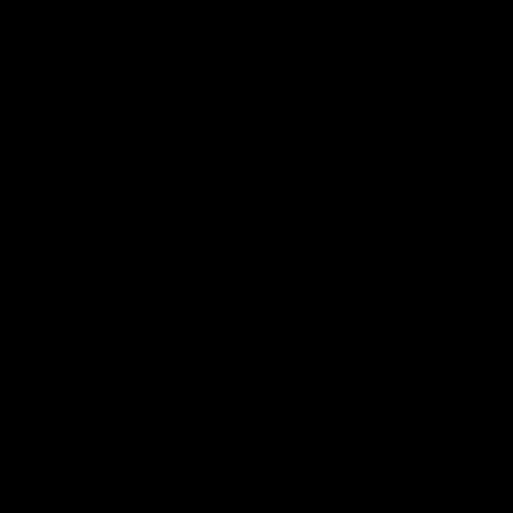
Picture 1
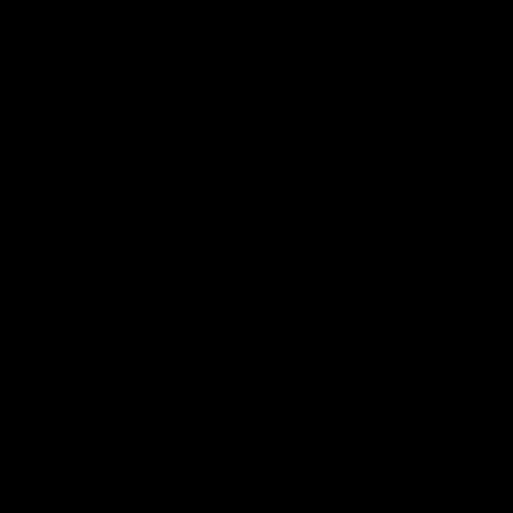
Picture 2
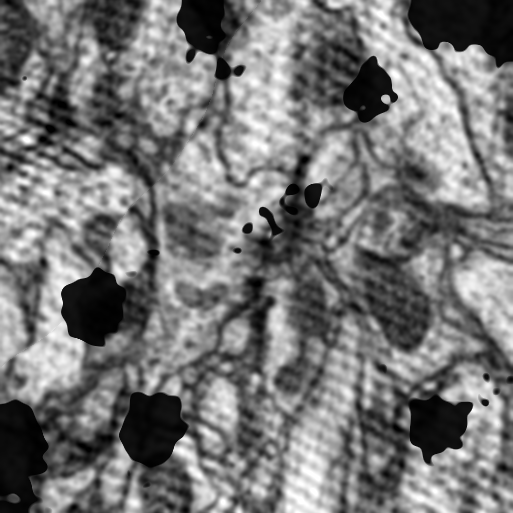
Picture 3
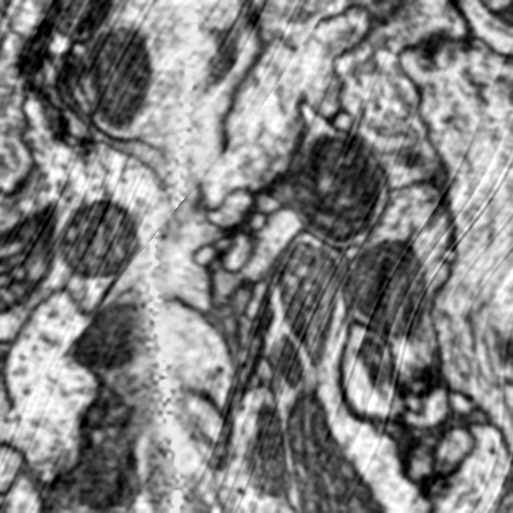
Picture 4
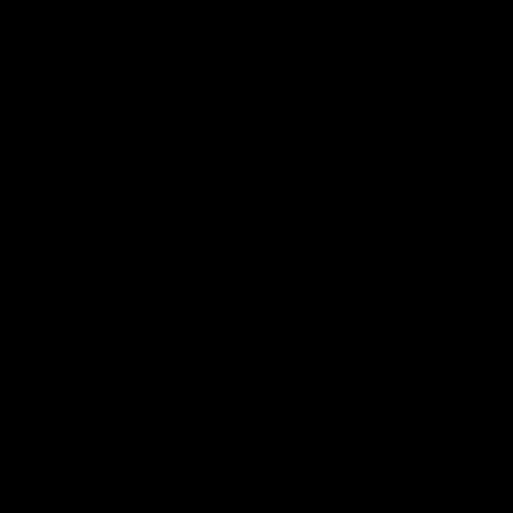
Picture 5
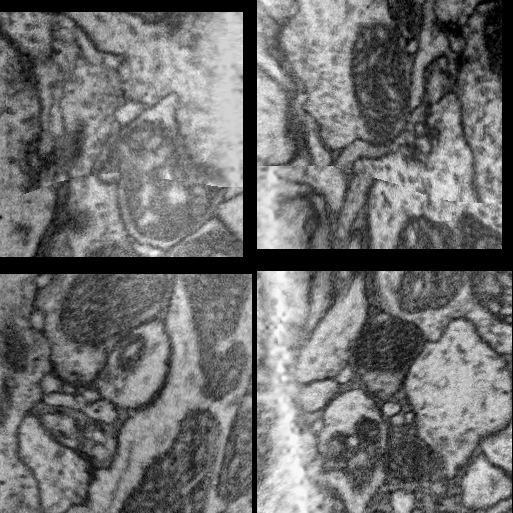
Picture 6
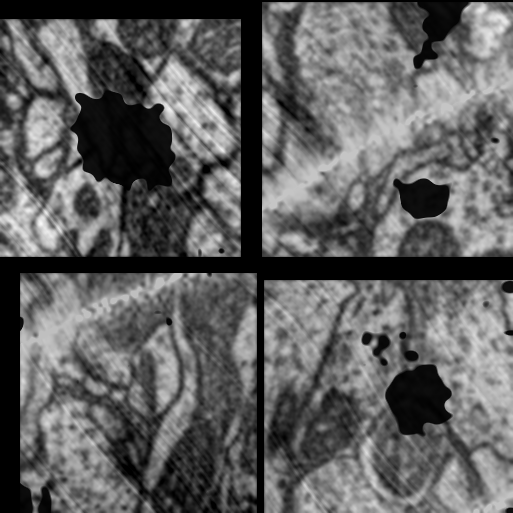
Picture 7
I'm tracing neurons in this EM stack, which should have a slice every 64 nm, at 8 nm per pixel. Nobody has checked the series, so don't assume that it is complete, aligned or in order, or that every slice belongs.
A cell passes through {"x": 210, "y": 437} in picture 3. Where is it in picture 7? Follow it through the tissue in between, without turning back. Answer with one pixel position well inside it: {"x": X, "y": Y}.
{"x": 46, "y": 167}

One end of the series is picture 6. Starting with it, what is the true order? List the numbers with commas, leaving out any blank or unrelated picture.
6, 4, 7, 3

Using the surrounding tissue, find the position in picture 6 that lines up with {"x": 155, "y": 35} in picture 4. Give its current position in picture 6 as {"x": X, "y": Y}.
{"x": 346, "y": 37}

